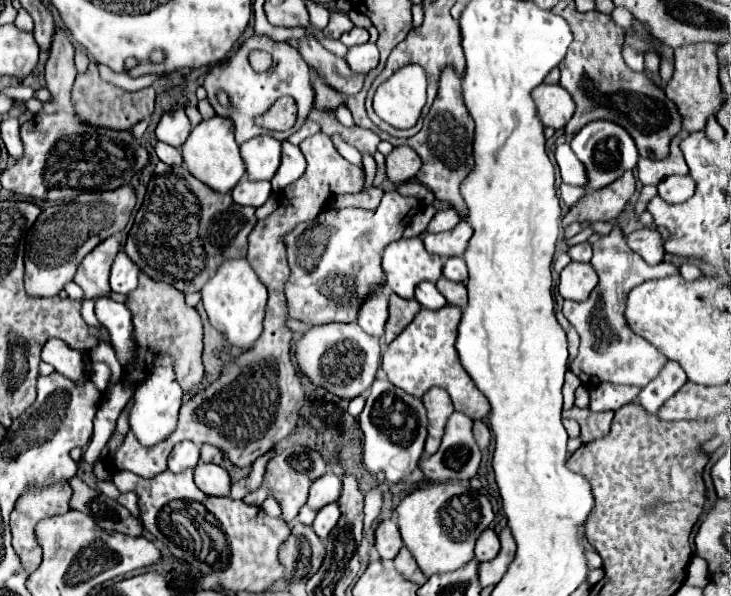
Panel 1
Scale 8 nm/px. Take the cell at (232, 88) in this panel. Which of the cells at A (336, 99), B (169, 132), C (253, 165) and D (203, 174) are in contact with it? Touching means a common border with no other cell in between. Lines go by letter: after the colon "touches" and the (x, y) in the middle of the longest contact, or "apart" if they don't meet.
A: touches (312, 89)
B: apart
C: touches (260, 135)
D: touches (233, 126)

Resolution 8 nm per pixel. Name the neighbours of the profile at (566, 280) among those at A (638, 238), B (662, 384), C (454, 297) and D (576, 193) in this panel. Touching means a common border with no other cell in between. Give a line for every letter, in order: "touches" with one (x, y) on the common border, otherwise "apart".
A: apart
B: apart
C: apart
D: apart

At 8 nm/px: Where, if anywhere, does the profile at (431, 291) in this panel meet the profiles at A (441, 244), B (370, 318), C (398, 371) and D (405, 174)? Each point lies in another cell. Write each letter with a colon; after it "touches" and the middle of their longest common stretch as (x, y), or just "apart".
A: apart
B: apart
C: touches (433, 309)
D: apart

